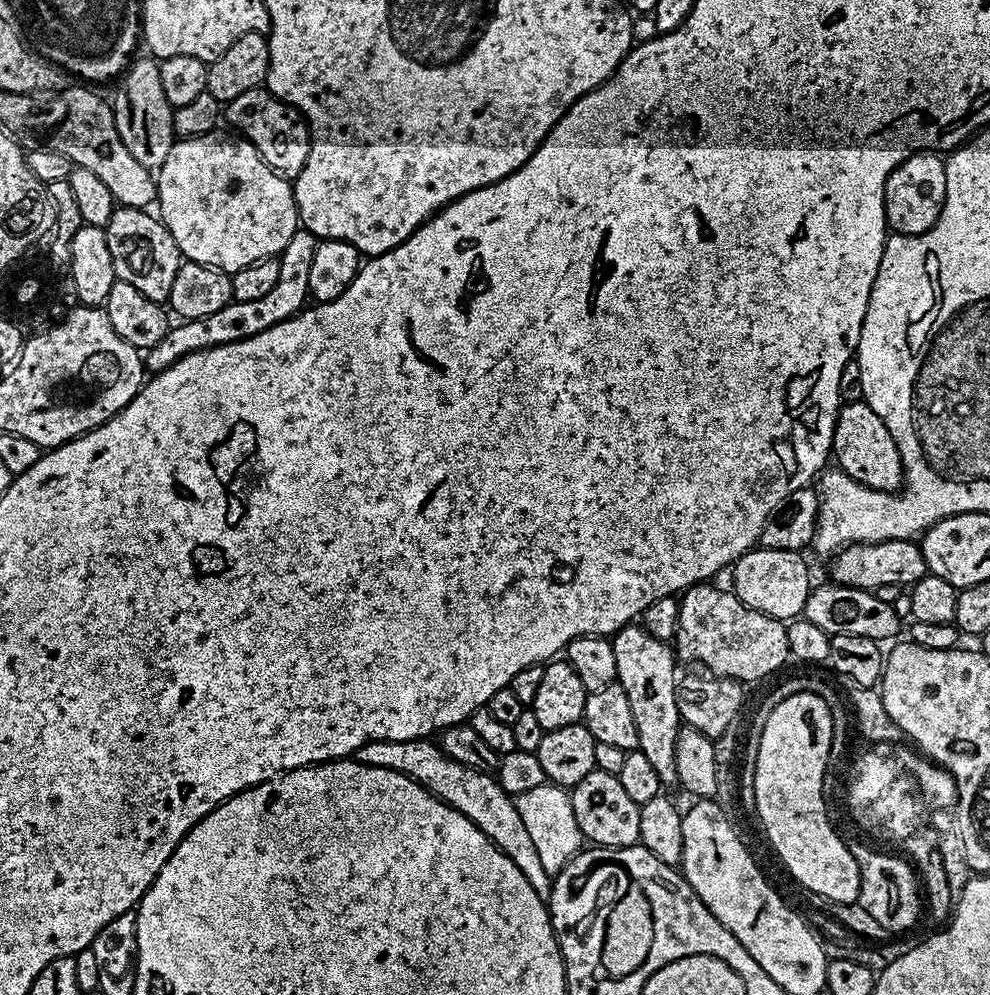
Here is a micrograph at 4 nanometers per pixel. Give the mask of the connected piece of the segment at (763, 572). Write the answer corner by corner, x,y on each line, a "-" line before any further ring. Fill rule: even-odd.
756,547
739,557
733,564
731,591
744,605
781,622
797,619
805,608
812,589
810,572
800,552
770,550

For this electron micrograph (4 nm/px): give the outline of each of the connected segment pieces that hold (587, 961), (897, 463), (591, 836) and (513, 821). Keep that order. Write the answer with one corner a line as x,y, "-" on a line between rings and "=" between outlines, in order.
638,880
638,890
630,890
624,894
624,900
616,906
610,930
604,948
574,948
574,960
578,960
580,970
588,972
588,976
606,976
612,978
612,966
620,966
624,970
624,978
634,976
632,968
642,970
656,942
656,912
652,906
652,898
646,888
=
863,399
845,403
836,414
836,429
832,439
832,452
837,460
839,471
845,477
857,480
857,485
874,492
890,492
893,494
901,491
904,482
904,467
898,454
898,446
886,430
886,422
874,414
869,404
=
593,770
571,789
570,795
574,806
574,818
578,818
578,826
585,841
602,848
625,848
640,843
638,834
640,805
626,794
619,776
=
435,739
422,740
371,740
362,745
354,758
360,764
366,766
382,766
390,770
398,770
406,774
411,780
418,781
427,791
433,792
439,800
444,800
454,810
466,814
486,838
490,838
522,870
526,882
534,886
534,894
547,898
552,892
552,876
542,866
538,858
538,849
534,847
534,841
530,838
522,817
518,815
516,802
509,796
506,790
496,781
495,775
482,770
474,770
470,766
462,766
462,762
456,762
440,748

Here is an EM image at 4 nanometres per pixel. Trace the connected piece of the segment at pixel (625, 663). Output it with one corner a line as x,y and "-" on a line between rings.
633,622
621,628
611,637
614,650
614,663
618,665
616,683
626,690
626,699
634,714
634,726
638,726
639,751
646,754
654,770
658,773
661,785
675,785
674,742
682,721
678,714
676,685
678,683
678,661
673,649
667,643
654,638
639,623

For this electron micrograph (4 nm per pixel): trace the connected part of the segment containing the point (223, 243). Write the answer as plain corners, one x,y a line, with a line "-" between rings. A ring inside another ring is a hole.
217,130
177,139
156,176
158,216
170,230
174,242
178,242
181,257
229,274
250,266
250,262
258,262
258,258
279,256
298,227
293,185
260,157
250,141
239,134
231,135

